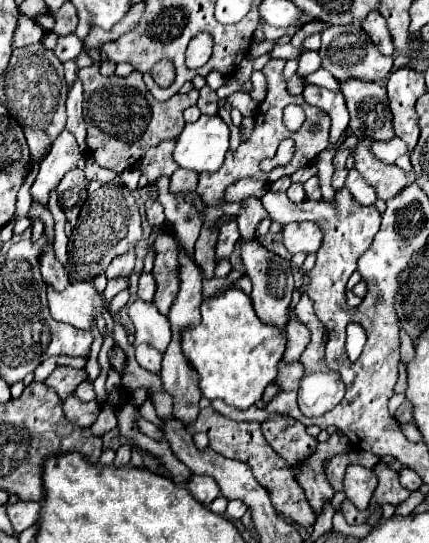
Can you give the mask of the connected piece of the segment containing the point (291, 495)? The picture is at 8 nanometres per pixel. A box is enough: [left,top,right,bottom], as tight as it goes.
[187,407,315,527]

